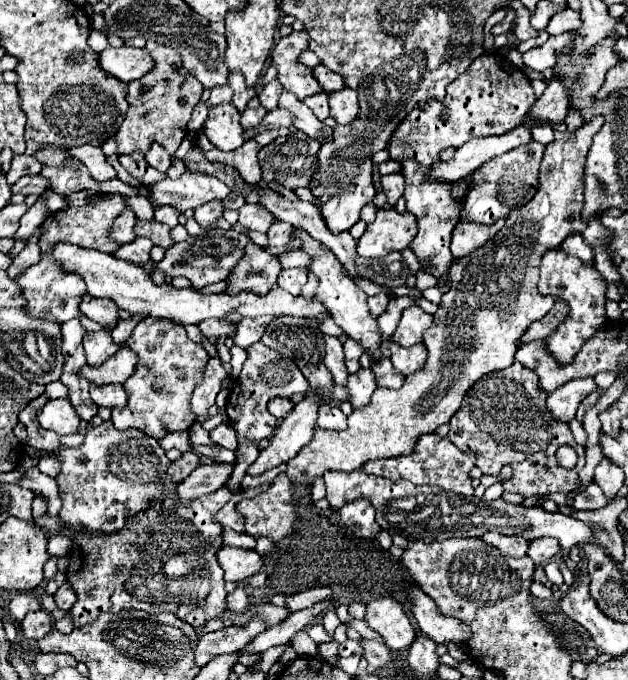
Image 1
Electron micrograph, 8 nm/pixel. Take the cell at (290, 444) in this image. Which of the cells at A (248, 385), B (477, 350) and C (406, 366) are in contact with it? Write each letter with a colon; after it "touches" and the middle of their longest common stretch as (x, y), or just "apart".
A: touches (252, 462)
B: touches (303, 447)
C: apart

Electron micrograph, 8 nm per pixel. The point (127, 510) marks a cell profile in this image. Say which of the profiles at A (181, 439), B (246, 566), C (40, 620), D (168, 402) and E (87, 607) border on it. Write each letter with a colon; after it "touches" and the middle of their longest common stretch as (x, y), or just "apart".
A: touches (160, 446)
B: apart
C: apart
D: touches (134, 429)
E: touches (127, 519)

